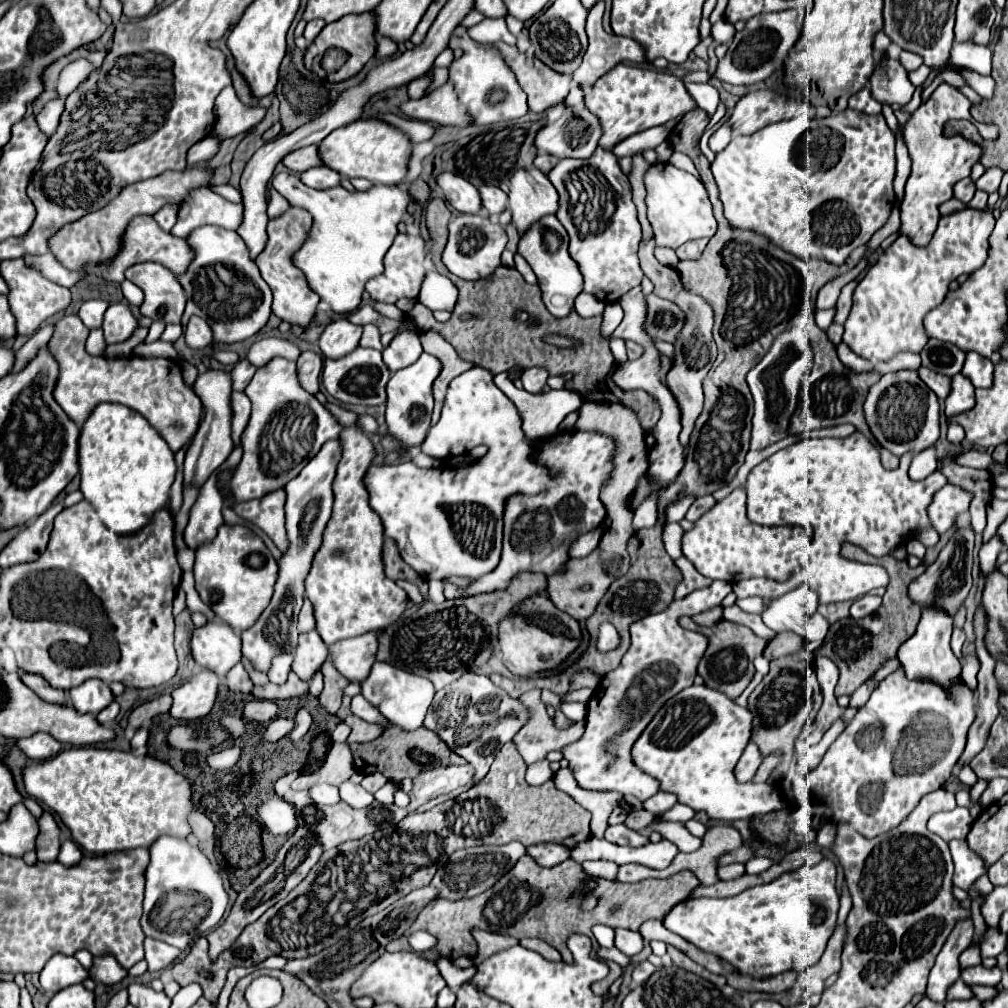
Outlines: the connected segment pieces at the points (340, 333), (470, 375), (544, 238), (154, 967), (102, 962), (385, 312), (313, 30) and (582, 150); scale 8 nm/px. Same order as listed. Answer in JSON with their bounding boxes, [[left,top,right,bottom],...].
[[319,318,361,358],[365,368,549,580],[517,214,583,318],[145,938,181,972],[89,954,129,986],[373,302,403,320],[305,20,325,42],[535,106,601,158]]

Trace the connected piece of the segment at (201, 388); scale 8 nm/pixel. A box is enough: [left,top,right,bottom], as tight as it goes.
[185,370,233,486]

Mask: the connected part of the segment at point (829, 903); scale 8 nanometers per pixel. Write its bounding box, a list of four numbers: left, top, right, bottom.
[663,858,839,978]

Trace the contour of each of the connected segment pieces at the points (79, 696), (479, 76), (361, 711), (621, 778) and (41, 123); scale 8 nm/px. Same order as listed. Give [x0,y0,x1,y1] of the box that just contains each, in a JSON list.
[[69,678,113,714],[449,48,527,124],[351,694,389,726],[561,580,729,800],[35,96,65,136]]

